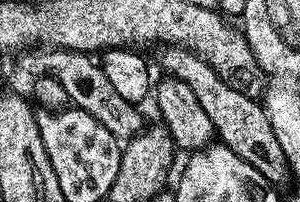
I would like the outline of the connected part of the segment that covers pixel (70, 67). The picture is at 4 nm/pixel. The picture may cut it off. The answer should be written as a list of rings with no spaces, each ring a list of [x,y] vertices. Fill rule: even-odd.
[[[36,47],[20,52],[16,59],[18,67],[30,78],[43,75],[56,77],[68,95],[68,102],[74,108],[89,113],[118,140],[129,141],[142,132],[145,121],[140,113],[141,109],[136,104],[124,100],[116,92],[116,88],[109,84],[108,78],[104,76],[100,64],[90,54],[61,48]]]

